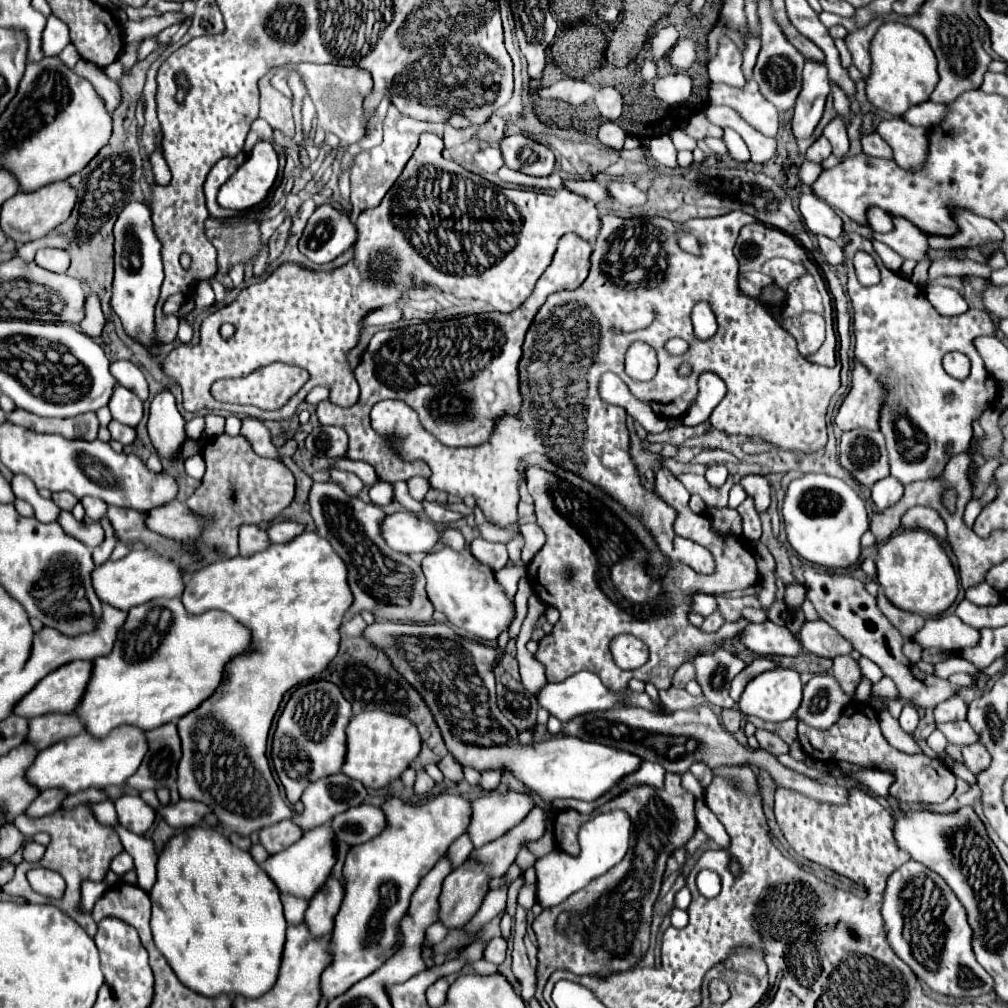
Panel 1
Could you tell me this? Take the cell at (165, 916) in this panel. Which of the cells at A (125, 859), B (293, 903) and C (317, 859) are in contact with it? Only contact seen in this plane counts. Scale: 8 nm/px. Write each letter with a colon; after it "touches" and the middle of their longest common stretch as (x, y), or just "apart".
A: apart
B: touches (282, 909)
C: touches (270, 878)

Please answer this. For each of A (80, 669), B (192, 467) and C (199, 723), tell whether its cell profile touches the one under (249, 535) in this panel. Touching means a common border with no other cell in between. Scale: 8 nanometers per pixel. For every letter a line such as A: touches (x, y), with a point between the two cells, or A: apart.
A: apart
B: apart
C: touches (255, 553)

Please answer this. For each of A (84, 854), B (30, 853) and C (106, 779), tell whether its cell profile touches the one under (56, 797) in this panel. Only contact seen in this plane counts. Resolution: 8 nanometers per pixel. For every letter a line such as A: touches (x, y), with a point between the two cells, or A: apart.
A: touches (42, 815)
B: apart
C: touches (57, 787)

